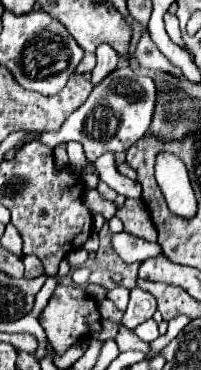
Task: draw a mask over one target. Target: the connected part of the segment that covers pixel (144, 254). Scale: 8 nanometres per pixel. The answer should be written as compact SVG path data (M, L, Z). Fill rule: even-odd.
M118 232L112 236L112 246L116 254L124 262L144 262L146 258L152 258L162 252L160 244L156 242L146 242L144 238L138 238L128 232Z

